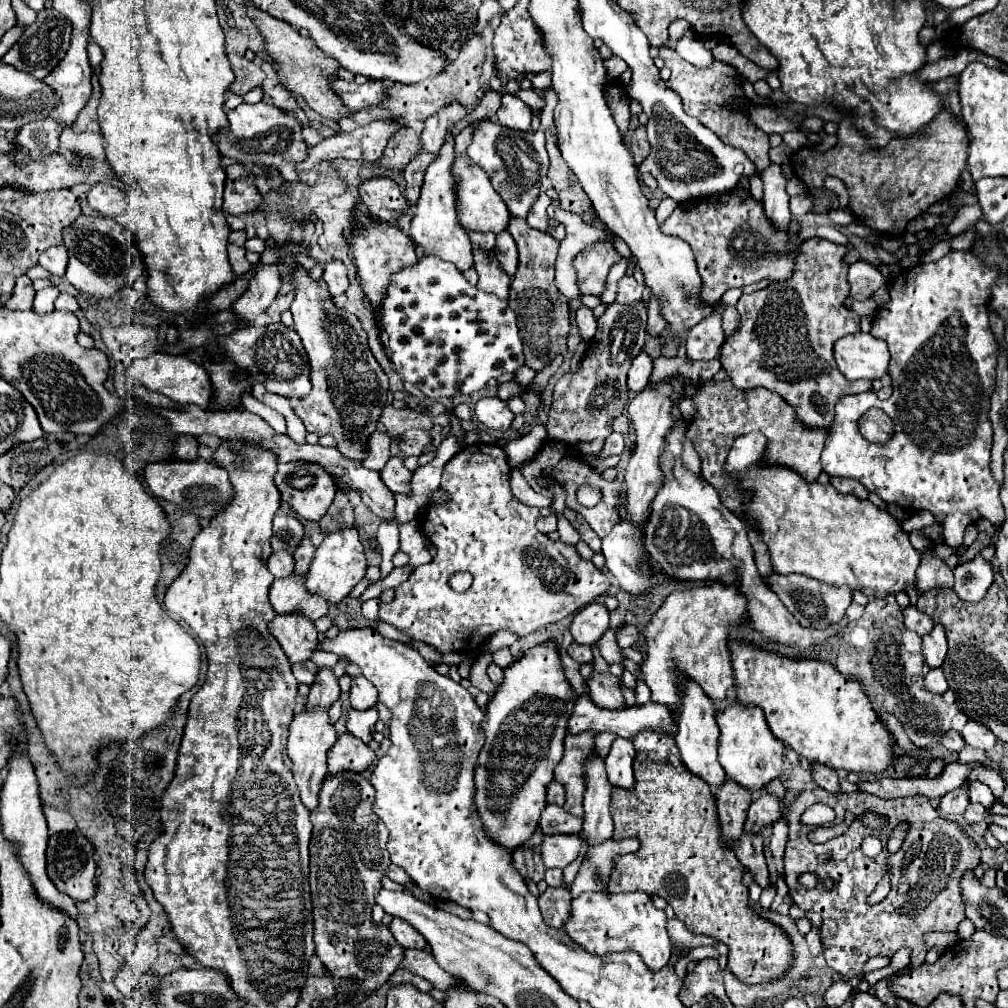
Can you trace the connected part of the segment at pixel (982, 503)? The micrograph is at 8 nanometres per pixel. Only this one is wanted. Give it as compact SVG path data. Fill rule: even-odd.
M969 250L965 252L947 252L941 260L937 262L931 262L931 264L917 264L915 268L911 270L905 270L901 272L893 284L889 286L891 290L891 302L881 308L877 314L875 314L875 320L873 320L873 326L871 326L871 334L875 338L881 338L887 342L887 348L889 348L889 354L891 354L891 360L889 360L889 376L893 380L893 394L889 400L879 400L876 393L873 391L863 392L859 394L843 396L837 404L835 404L835 420L829 428L829 438L825 442L825 448L823 448L823 454L821 454L821 464L823 464L823 472L827 472L829 476L845 476L845 478L855 478L859 480L869 492L875 492L879 494L885 502L891 502L891 504L897 504L901 508L907 508L907 510L929 510L935 518L935 522L943 528L943 542L947 546L961 546L963 544L963 534L965 534L965 528L971 526L973 522L985 518L989 520L993 526L999 526L1005 518L1005 512L1003 512L1003 504L999 500L999 482L991 476L991 446L993 446L993 430L991 430L991 422L989 422L989 400L991 400L991 394L995 390L995 364L997 364L997 342L995 342L995 336L989 328L989 314L987 314L987 296L991 296L991 288L993 288L993 282L995 282L995 272L987 272L987 268L983 268L977 260L975 260L975 254L971 254ZM869 408L881 408L891 420L893 420L893 436L885 442L885 444L869 444L869 440L865 440L861 434L859 434L859 418L869 410Z

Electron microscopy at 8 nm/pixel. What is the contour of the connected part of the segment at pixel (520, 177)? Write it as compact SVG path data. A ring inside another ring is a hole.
M479 122L473 130L473 142L467 148L467 156L473 164L483 168L499 192L503 202L507 204L511 216L525 218L531 204L539 196L539 182L547 174L549 158L545 150L545 136L541 130L521 132L513 128L503 128L497 122Z

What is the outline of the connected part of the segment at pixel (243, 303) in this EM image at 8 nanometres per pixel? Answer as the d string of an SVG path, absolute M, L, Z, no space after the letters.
M257 264L255 274L249 280L247 292L233 304L235 314L245 322L251 324L261 312L265 312L271 302L275 300L281 288L281 272L279 264Z

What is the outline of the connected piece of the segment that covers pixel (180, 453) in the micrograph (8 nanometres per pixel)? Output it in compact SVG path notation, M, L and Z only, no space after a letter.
M179 436L175 440L175 448L173 448L175 458L179 460L195 460L197 454L197 440L193 436Z

